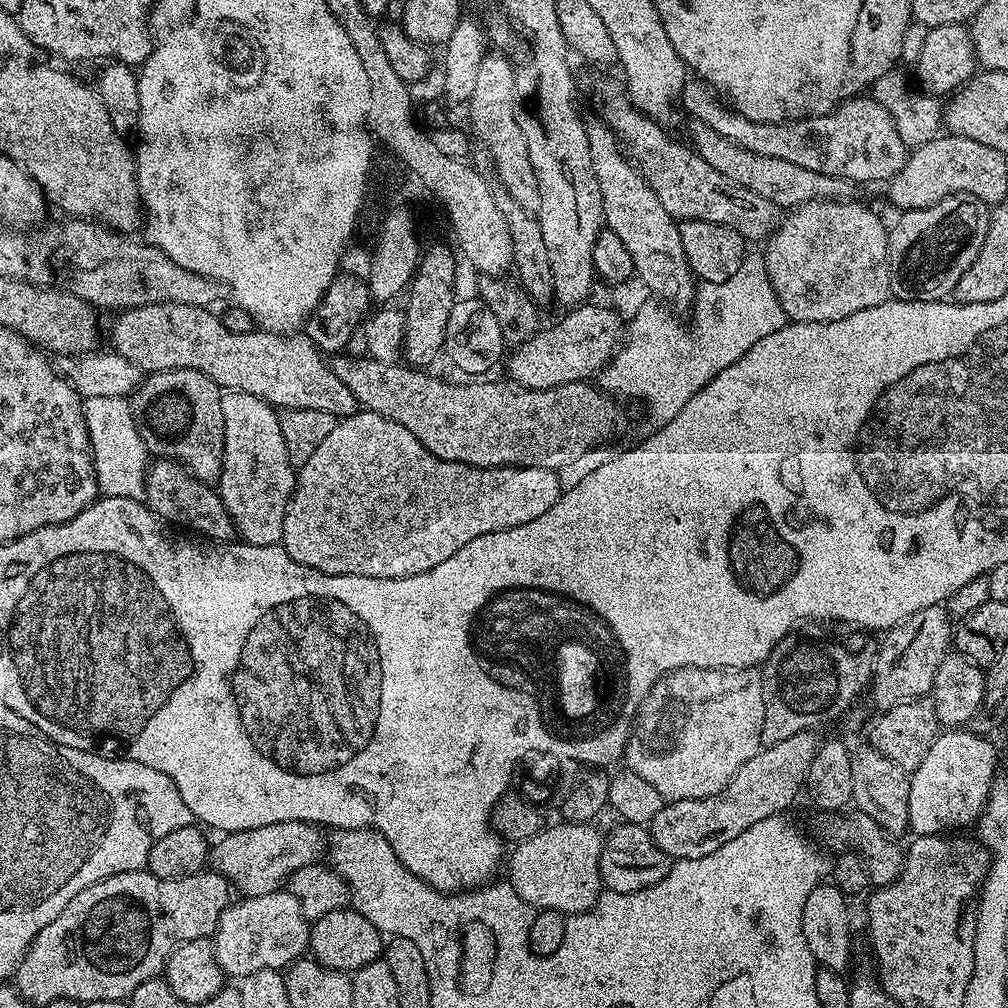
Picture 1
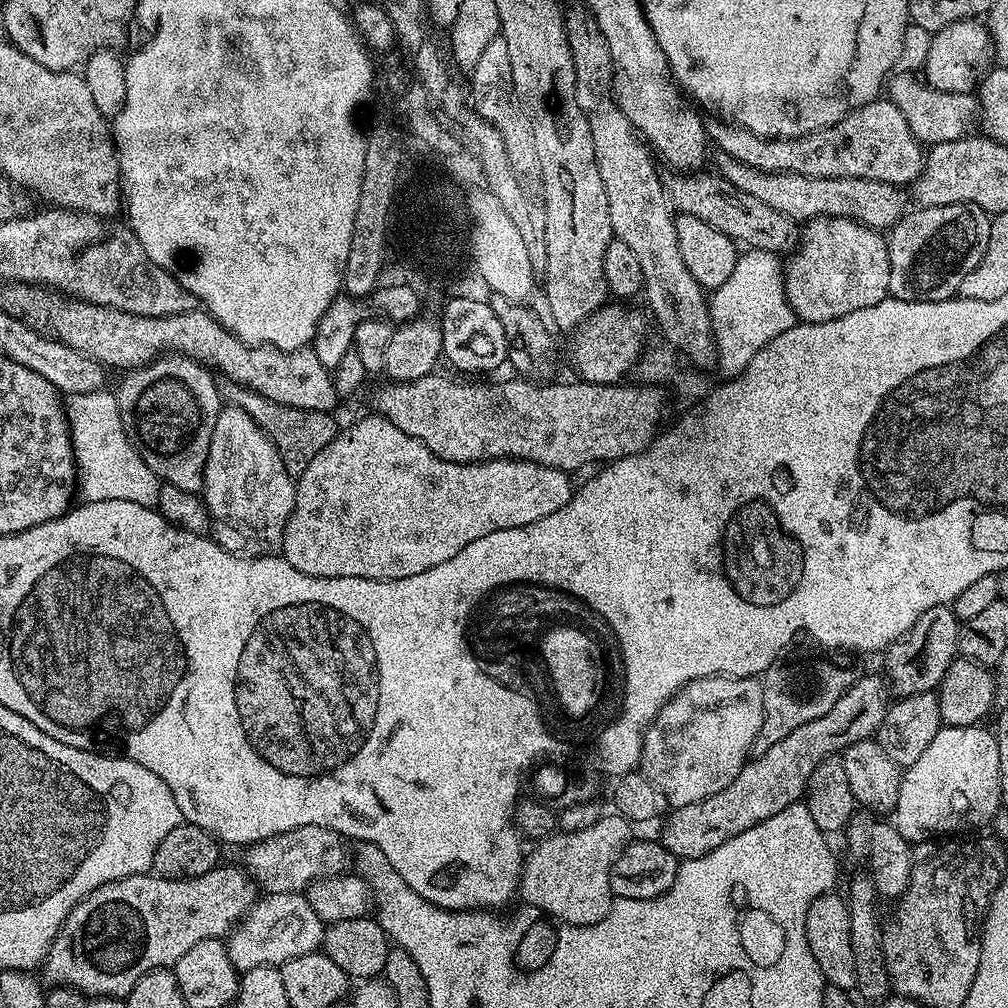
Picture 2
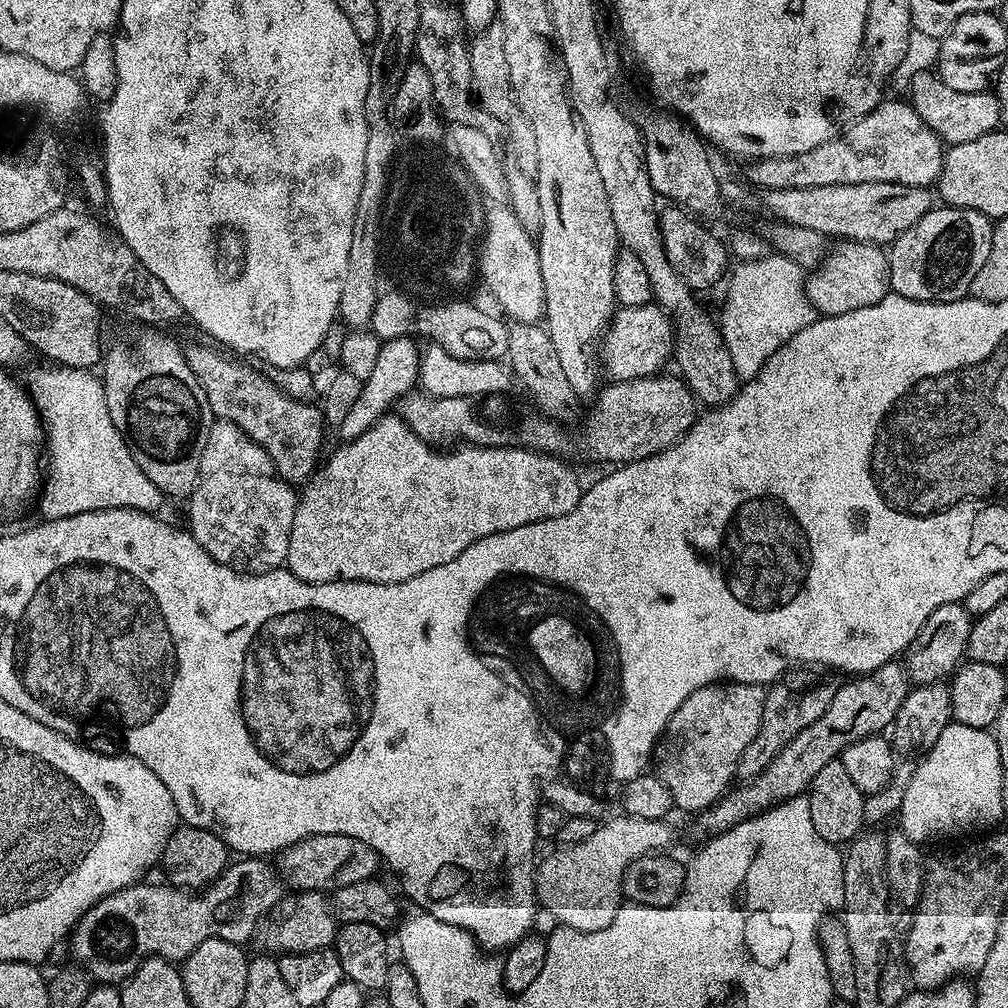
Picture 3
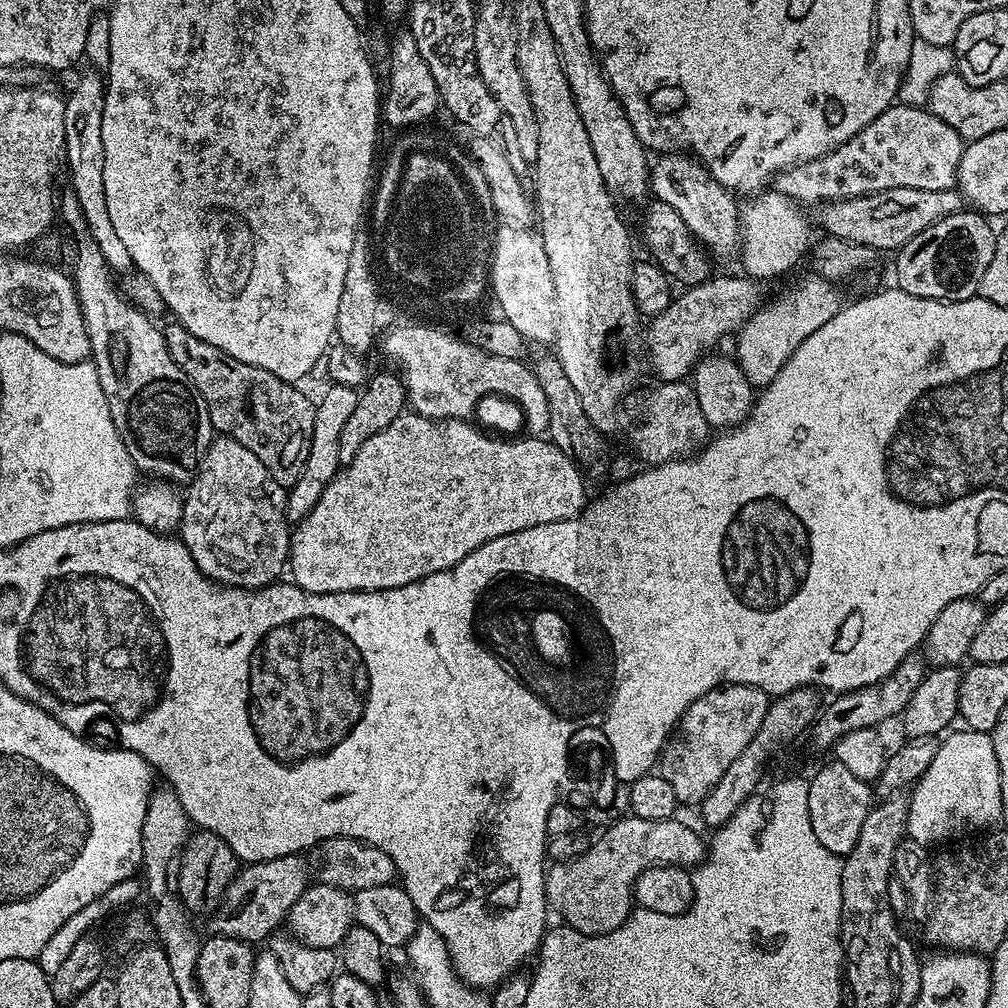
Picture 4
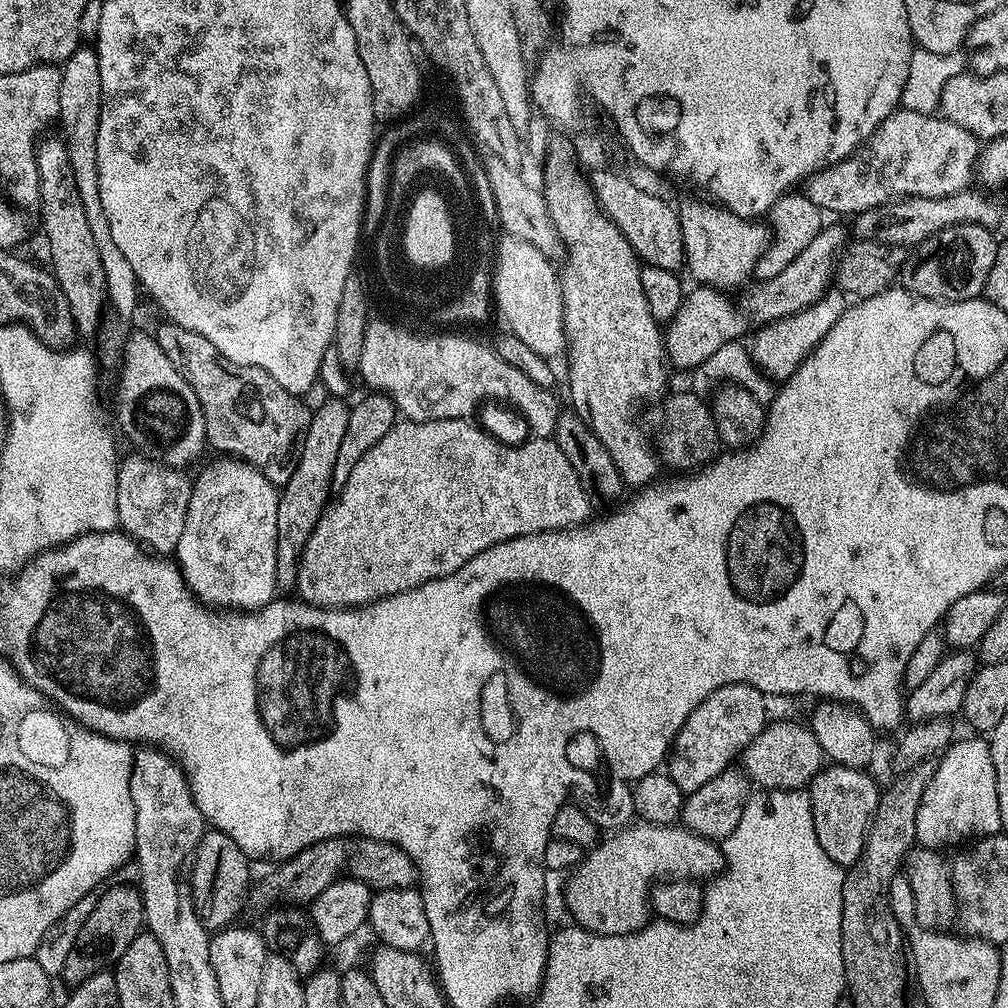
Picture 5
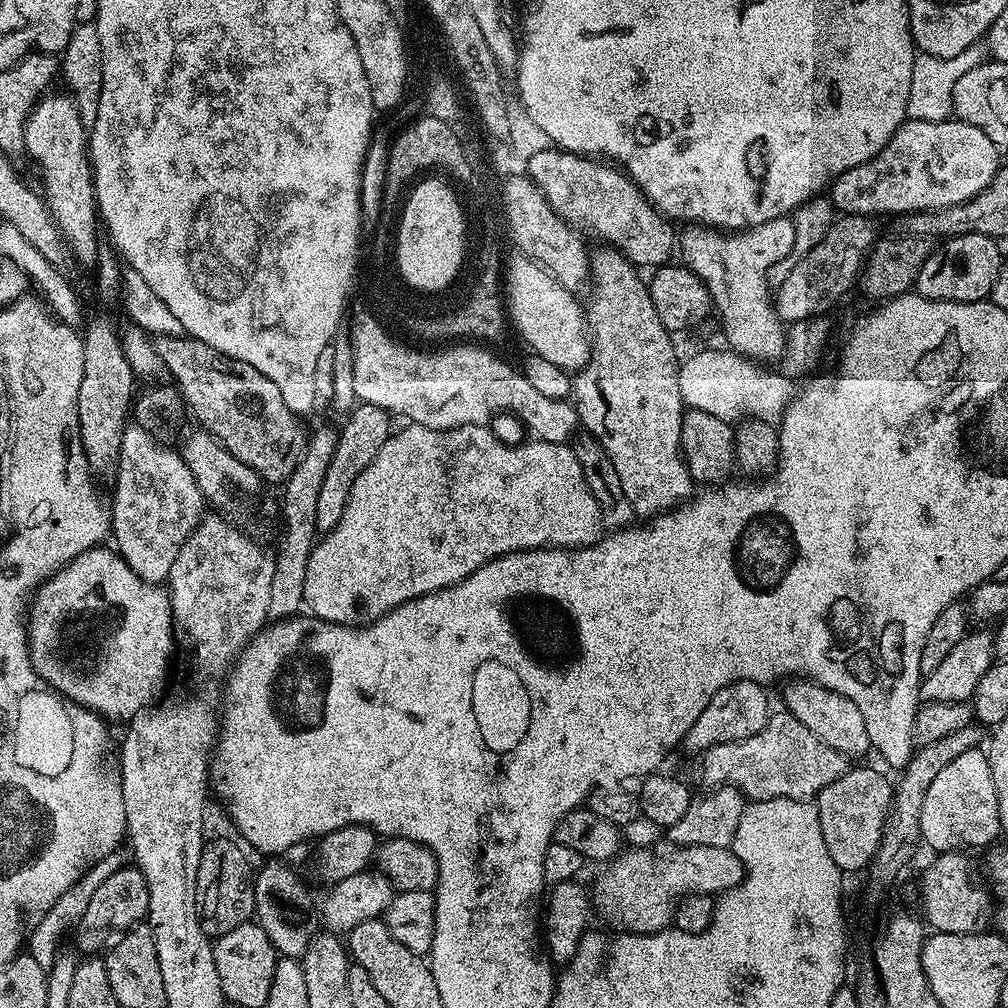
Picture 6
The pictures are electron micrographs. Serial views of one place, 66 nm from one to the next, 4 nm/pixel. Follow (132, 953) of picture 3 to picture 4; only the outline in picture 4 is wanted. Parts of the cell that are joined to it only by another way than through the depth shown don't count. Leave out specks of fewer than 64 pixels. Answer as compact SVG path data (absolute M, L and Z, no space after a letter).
M297 854L263 860L257 864L244 864L230 882L224 899L211 917L211 931L218 936L244 940L253 946L259 945L259 940L267 941L277 931L275 928L287 921L294 902L298 902L298 898L302 898L302 894L310 887L308 864L304 859L303 855Z

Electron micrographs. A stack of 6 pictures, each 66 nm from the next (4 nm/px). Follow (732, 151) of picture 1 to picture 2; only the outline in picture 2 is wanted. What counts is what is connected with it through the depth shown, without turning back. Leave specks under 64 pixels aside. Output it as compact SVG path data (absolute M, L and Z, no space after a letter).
M723 154L717 157L715 171L719 175L730 181L742 194L759 198L761 202L766 202L766 206L778 210L778 214L786 214L786 218L793 222L807 222L820 216L837 216L857 220L867 228L888 230L906 212L904 196L900 193L903 191L897 185L881 180L810 178L793 172L763 172Z

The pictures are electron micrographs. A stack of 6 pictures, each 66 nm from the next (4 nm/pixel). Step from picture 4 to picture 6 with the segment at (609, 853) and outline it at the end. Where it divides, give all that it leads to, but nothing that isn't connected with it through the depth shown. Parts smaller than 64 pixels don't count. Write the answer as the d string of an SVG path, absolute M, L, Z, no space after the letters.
M676 846L671 849L673 852L651 852L648 848L636 848L633 852L627 852L627 850L621 851L619 854L612 857L611 860L607 861L603 865L604 868L600 872L600 877L596 880L596 885L591 885L590 888L590 899L592 901L593 909L598 913L604 920L609 920L614 927L620 928L616 930L623 930L628 934L635 934L637 936L646 936L650 932L663 932L673 923L674 913L681 900L685 896L710 896L713 898L719 897L720 893L728 892L734 886L741 884L745 878L744 867L742 862L736 855L732 853L731 848L719 848L718 846Z

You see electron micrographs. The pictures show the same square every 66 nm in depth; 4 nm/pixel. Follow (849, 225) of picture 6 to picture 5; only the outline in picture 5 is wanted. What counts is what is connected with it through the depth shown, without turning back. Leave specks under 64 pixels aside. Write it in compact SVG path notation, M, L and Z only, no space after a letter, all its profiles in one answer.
M829 223L810 242L810 246L790 262L790 266L774 278L757 279L739 293L741 296L737 300L731 300L727 291L718 288L693 287L693 292L691 289L680 303L678 314L674 314L674 318L667 321L663 329L669 365L673 369L694 370L706 358L710 358L710 354L726 346L726 342L740 340L744 335L747 337L754 326L771 324L773 320L781 320L790 314L798 314L798 310L806 310L806 306L814 306L814 302L822 299L833 283L838 257L845 247L843 226Z

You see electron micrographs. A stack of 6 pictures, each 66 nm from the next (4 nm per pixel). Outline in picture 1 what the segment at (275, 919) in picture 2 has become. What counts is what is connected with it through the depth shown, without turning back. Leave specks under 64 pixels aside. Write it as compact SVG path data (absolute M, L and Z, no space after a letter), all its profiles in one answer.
M281 890L274 894L246 896L229 904L218 922L212 945L216 951L216 960L225 977L239 978L246 974L254 974L254 970L267 968L287 969L289 964L296 963L309 951L310 921L304 917L300 900L294 893Z

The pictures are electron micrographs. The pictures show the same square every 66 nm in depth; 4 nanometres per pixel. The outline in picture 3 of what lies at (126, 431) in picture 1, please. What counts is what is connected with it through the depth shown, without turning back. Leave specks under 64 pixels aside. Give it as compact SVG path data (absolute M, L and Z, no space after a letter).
M44 366L48 368L36 368L29 374L26 379L26 391L31 396L32 401L36 403L36 410L40 413L41 421L46 429L46 479L42 484L42 495L40 500L40 516L45 520L57 520L58 518L66 518L74 514L82 514L90 510L102 510L103 508L137 508L140 512L159 513L161 510L160 503L166 500L163 492L158 490L158 486L154 486L154 482L150 482L150 478L146 478L146 474L142 474L142 470L138 466L138 462L134 462L134 458L128 449L128 443L122 438L122 434L114 426L114 422L110 418L110 410L106 406L106 398L104 397L104 385L101 377L95 371L87 368L65 368L63 366Z

